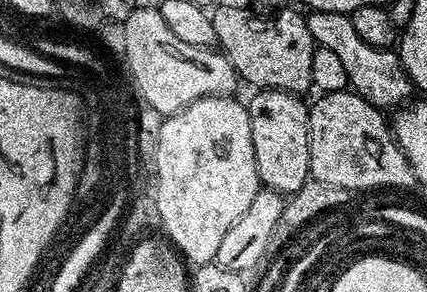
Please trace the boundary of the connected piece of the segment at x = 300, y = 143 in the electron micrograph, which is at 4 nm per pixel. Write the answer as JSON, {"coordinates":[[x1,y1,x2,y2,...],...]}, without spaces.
{"coordinates":[[263,89,254,92,254,94,253,102,248,102,247,108,251,119,257,174,260,175,262,186,266,190,273,190,282,195,295,194,295,187,298,187,298,185,293,185,293,175,299,173,299,163,301,163,301,173,303,175,309,175,309,168,311,167,310,106,307,101,305,105,306,98,304,96,289,93,285,89]]}

